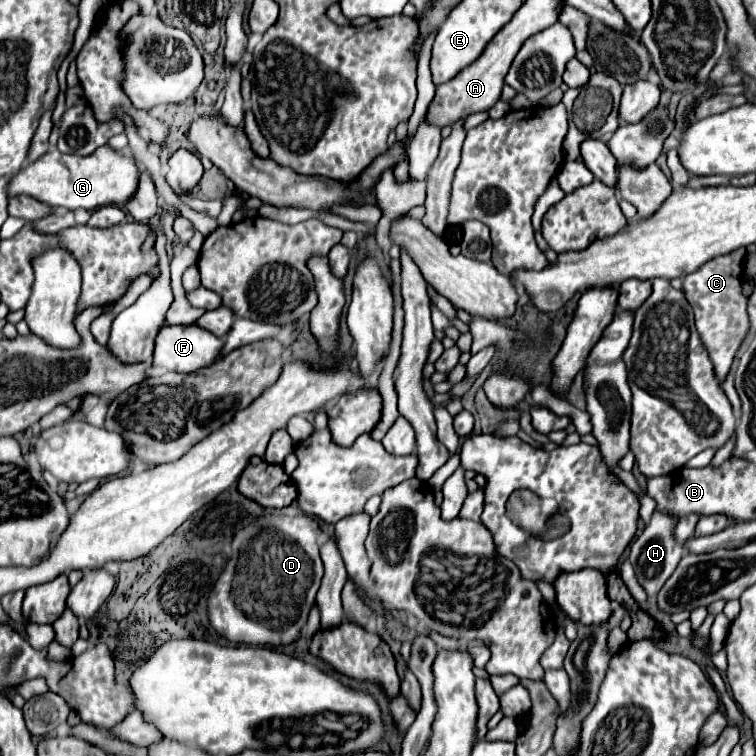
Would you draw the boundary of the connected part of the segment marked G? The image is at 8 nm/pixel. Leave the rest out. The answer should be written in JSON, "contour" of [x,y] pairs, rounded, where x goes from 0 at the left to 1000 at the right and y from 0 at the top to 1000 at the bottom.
{"contour":[[[138,190],[119,206],[93,206],[71,196],[61,201],[61,206],[40,217],[37,222],[26,225],[13,238],[11,257],[13,259],[37,257],[50,262],[58,270],[66,270],[71,275],[87,275],[87,278],[101,278],[101,275],[127,278],[140,270],[167,272],[167,265],[172,265],[172,259],[177,259],[177,254],[183,251],[185,228],[188,222],[180,212],[164,206],[161,201],[146,196],[143,190]]]}

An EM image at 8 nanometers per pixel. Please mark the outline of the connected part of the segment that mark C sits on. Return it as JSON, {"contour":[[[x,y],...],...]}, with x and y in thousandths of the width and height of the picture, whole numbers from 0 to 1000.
{"contour":[[[976,328],[960,339],[950,339],[934,347],[923,360],[915,360],[913,365],[905,368],[907,397],[918,410],[921,434],[926,439],[929,452],[934,455],[934,463],[939,468],[952,508],[960,505],[960,497],[968,489],[979,458],[992,439],[989,394],[981,386],[981,370],[979,370],[984,365],[984,339],[987,339],[987,328]]]}

